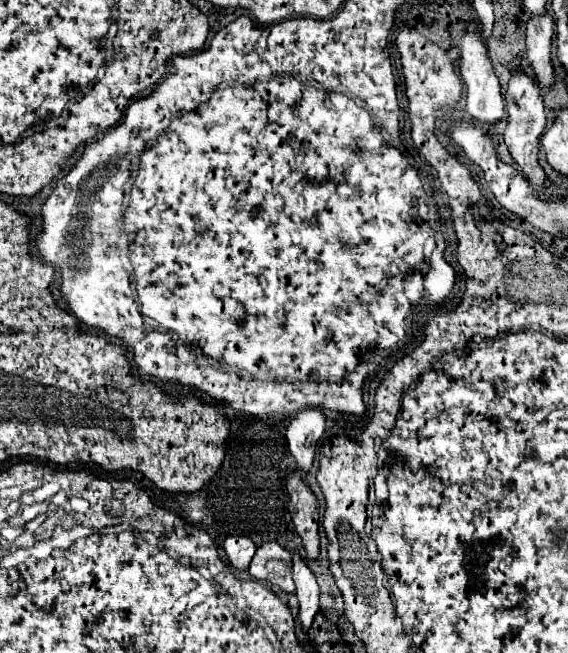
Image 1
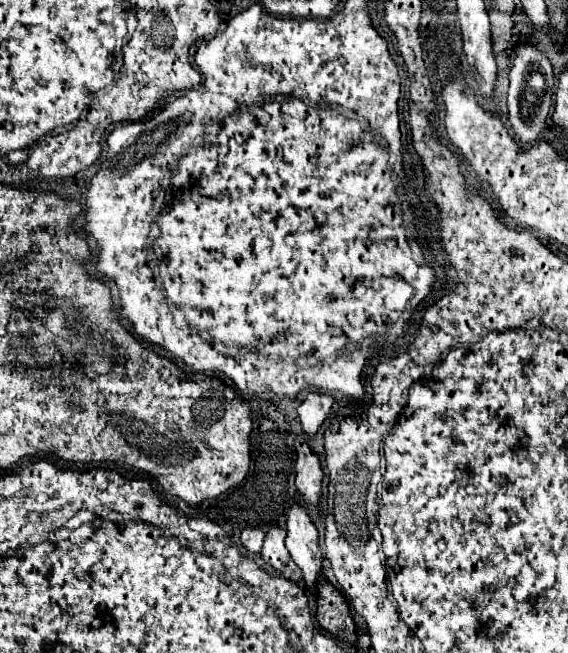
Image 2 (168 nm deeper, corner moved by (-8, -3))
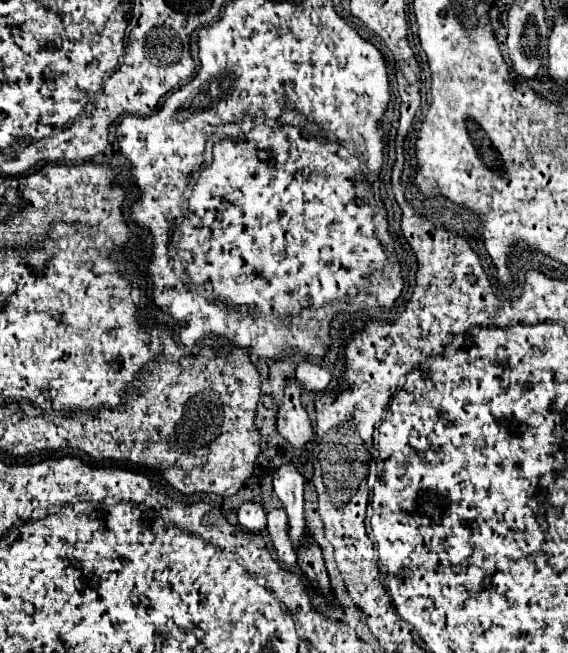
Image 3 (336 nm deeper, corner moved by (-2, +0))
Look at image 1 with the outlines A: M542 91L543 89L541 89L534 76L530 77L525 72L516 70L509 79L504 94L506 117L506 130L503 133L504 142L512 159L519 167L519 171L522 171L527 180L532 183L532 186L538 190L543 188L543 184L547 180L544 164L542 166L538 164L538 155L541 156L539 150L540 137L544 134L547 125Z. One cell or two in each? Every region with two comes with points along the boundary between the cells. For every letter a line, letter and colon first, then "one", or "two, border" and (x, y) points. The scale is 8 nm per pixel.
A: one

